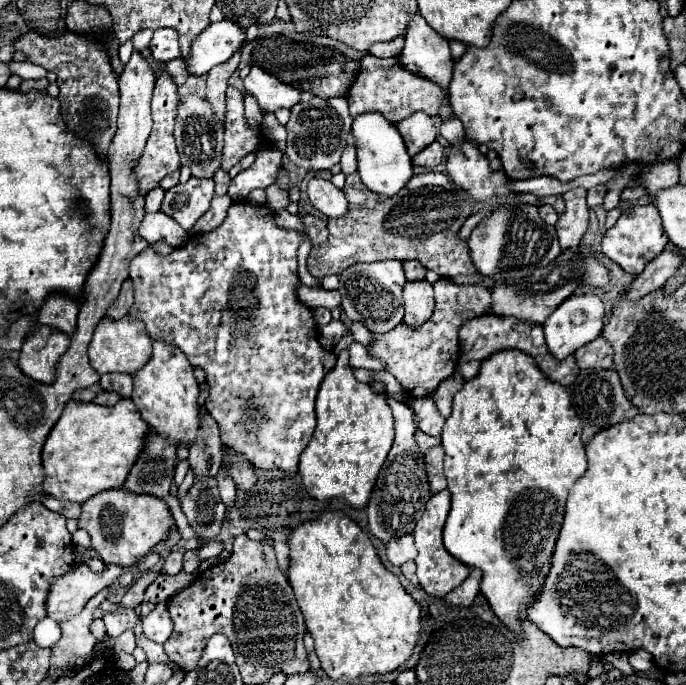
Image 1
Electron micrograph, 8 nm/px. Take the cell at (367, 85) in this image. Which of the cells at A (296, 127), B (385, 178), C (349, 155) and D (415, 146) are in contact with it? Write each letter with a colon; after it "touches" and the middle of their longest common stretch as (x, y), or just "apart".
A: touches (348, 108)
B: touches (379, 113)
C: apart
D: touches (415, 112)

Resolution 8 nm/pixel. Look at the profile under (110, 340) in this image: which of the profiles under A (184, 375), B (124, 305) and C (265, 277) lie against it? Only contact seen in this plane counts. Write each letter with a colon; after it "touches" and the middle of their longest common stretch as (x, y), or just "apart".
A: touches (147, 360)
B: touches (115, 319)
C: touches (143, 323)

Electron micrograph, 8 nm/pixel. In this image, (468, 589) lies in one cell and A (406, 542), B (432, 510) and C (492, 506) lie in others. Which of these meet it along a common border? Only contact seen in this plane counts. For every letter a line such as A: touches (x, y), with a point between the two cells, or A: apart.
A: apart
B: touches (458, 585)
C: touches (481, 576)

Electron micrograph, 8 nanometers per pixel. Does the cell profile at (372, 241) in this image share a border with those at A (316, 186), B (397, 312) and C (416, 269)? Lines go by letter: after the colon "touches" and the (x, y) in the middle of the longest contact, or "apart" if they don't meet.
A: touches (348, 206)
B: touches (370, 262)
C: touches (418, 260)

